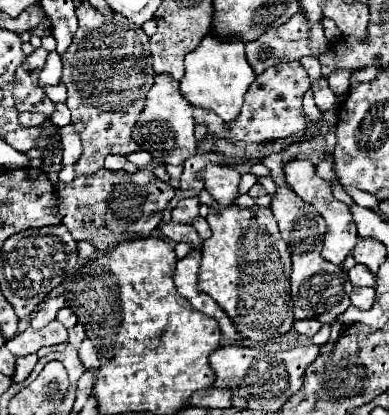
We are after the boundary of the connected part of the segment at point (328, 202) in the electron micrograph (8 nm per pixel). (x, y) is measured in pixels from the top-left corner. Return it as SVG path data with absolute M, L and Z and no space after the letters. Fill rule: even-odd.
M291 160L285 164L283 168L283 174L285 174L285 182L287 186L297 192L301 198L305 198L309 204L313 204L317 208L317 212L325 218L327 222L327 234L325 234L325 242L323 242L323 258L329 260L331 264L341 264L347 254L355 248L359 236L357 236L357 228L355 228L355 222L353 222L353 216L351 216L351 210L347 204L339 202L335 196L333 196L333 190L331 190L331 184L319 176L315 176L315 164L311 160Z

